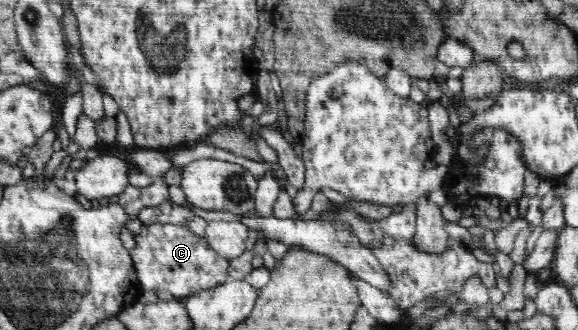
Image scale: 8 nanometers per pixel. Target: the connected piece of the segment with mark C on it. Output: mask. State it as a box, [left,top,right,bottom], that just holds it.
[130,223,232,299]

